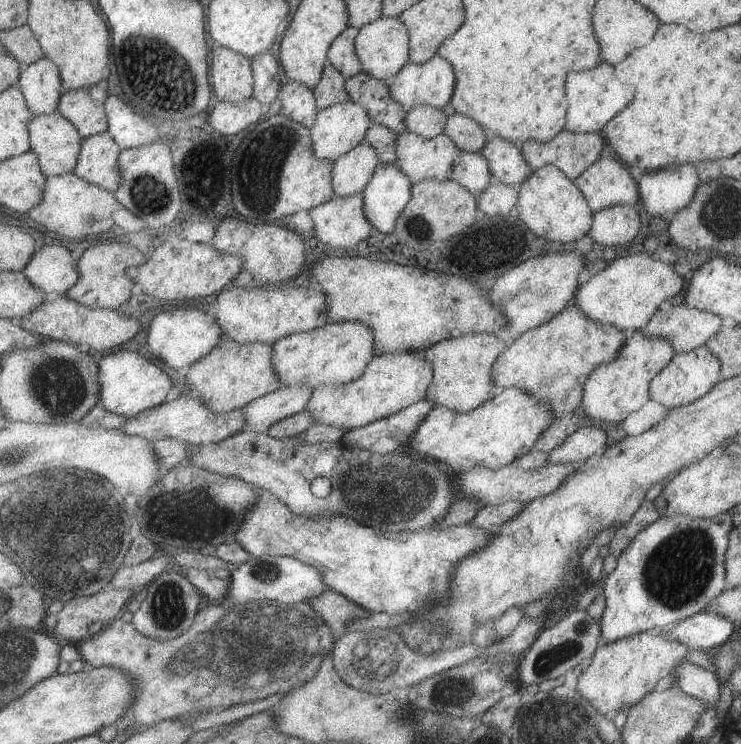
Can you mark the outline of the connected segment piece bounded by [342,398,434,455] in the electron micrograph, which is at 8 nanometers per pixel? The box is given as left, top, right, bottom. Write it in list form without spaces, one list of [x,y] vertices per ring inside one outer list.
[[[423,398],[383,420],[344,431],[342,441],[347,448],[370,450],[382,455],[405,449],[405,442],[413,436],[415,428],[433,406],[433,402]]]

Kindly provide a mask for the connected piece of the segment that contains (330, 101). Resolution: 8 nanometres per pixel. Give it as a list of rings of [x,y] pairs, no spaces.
[[[327,64],[324,77],[319,86],[314,88],[317,108],[323,110],[336,104],[347,104],[351,101],[351,95],[347,90],[347,79],[344,74],[333,64]]]

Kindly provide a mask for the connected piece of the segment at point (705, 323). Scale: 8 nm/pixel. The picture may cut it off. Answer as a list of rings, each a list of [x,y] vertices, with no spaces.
[[[680,303],[669,308],[667,312],[657,310],[651,320],[643,326],[641,334],[647,338],[663,338],[665,342],[669,342],[674,354],[685,354],[698,346],[703,346],[708,338],[717,334],[722,327],[721,319],[716,314],[687,308],[687,306],[683,306],[683,303]]]

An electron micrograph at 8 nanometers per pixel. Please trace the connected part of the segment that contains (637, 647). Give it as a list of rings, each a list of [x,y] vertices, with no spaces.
[[[659,630],[630,634],[595,649],[592,661],[577,677],[575,690],[599,714],[612,717],[615,712],[625,712],[625,708],[635,706],[643,696],[653,691],[661,678],[671,676],[675,666],[685,661],[689,650],[689,646],[679,644],[675,638],[661,638]]]

